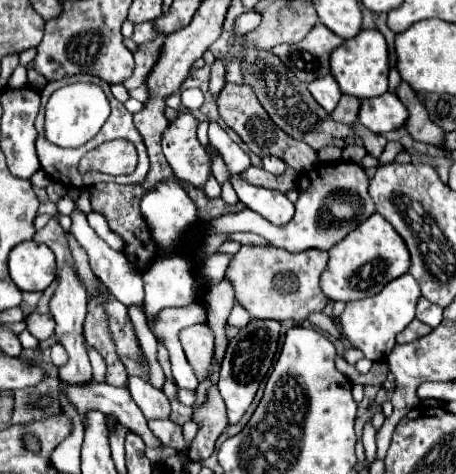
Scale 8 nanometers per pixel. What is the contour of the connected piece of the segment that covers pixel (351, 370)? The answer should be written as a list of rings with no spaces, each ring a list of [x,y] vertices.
[[[337,356],[337,358],[335,358],[335,366],[337,366],[337,370],[343,372],[353,384],[363,384],[363,386],[375,386],[375,384],[381,386],[381,384],[385,382],[385,378],[387,378],[387,372],[389,372],[385,362],[377,362],[377,364],[373,364],[373,368],[371,368],[367,374],[359,374],[355,366],[351,366],[351,364],[347,364],[347,362],[343,360],[343,356]]]

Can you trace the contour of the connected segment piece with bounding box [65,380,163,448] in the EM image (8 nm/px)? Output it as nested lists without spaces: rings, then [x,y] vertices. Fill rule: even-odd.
[[[85,382],[85,384],[65,384],[65,396],[67,400],[77,408],[79,418],[85,425],[87,412],[99,410],[99,412],[113,412],[123,426],[137,432],[145,446],[149,448],[163,448],[161,440],[151,432],[143,412],[137,408],[133,398],[129,396],[127,388],[117,388],[111,384],[97,384],[97,382]]]

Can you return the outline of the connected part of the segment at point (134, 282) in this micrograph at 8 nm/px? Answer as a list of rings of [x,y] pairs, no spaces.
[[[75,206],[73,214],[71,214],[71,234],[77,238],[77,242],[87,250],[89,254],[89,262],[91,262],[91,268],[93,272],[101,278],[101,282],[107,286],[107,290],[119,300],[123,302],[125,306],[139,306],[143,312],[145,312],[145,292],[143,292],[143,280],[141,280],[141,274],[139,272],[133,272],[133,268],[129,268],[129,262],[125,260],[125,254],[123,252],[115,252],[111,250],[105,240],[101,240],[93,228],[89,226],[87,222],[87,216]]]

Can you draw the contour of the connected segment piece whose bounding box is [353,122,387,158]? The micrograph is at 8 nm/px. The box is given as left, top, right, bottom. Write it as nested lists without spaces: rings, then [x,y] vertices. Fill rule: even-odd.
[[[355,122],[353,124],[355,128],[357,128],[357,132],[359,132],[359,136],[365,140],[365,148],[367,148],[367,152],[371,154],[371,156],[375,156],[375,158],[379,158],[379,154],[383,152],[383,148],[385,148],[385,144],[387,144],[387,140],[385,140],[385,136],[381,136],[381,134],[373,134],[373,132],[369,132],[369,130],[365,130],[359,122]]]

